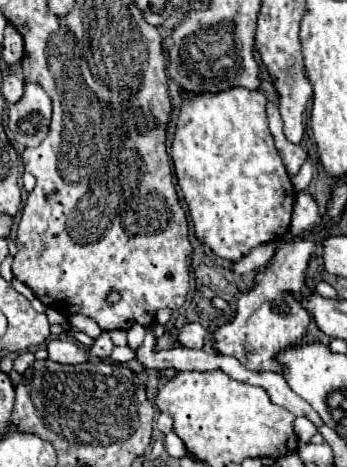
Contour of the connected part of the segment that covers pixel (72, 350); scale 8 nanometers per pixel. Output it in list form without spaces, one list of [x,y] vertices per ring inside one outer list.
[[[65,338],[51,340],[47,344],[47,352],[49,352],[49,358],[53,362],[61,362],[61,364],[81,364],[81,362],[87,362],[85,350],[81,346],[77,346],[75,342],[65,340]]]

